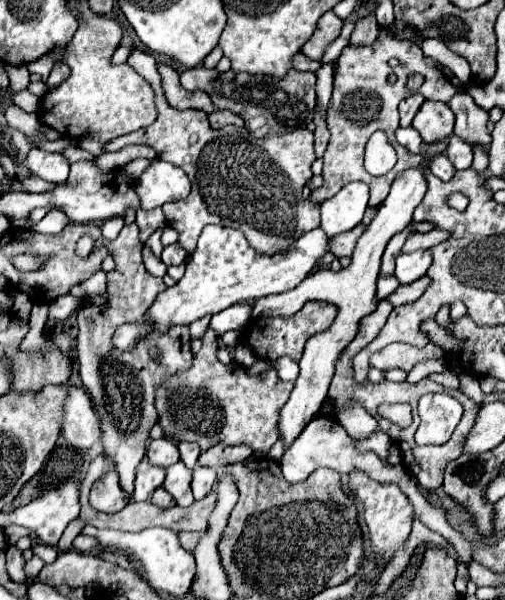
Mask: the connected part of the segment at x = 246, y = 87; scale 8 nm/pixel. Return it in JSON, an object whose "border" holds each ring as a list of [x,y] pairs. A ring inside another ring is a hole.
{"border":[[[189,68],[181,74],[181,84],[187,90],[203,90],[211,96],[213,106],[217,110],[233,110],[237,112],[243,120],[247,130],[263,138],[265,134],[283,134],[289,130],[305,128],[313,120],[313,110],[315,110],[315,74],[313,72],[297,72],[289,70],[285,78],[261,78],[261,76],[251,76],[251,74],[233,74],[229,72],[217,72],[215,68]]]}

